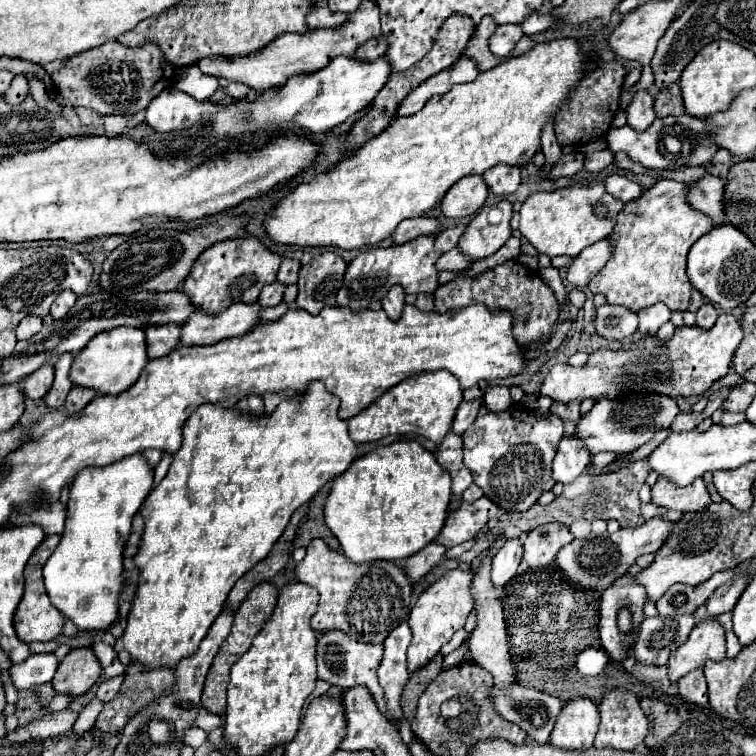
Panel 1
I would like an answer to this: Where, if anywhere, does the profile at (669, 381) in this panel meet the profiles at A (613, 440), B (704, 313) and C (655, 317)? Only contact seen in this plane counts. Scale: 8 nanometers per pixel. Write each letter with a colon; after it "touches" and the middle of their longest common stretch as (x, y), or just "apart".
A: touches (636, 394)
B: touches (711, 327)
C: touches (647, 336)

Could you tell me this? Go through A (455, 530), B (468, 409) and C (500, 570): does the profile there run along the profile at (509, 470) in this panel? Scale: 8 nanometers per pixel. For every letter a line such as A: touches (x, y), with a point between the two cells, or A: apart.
A: touches (493, 502)
B: touches (474, 420)
C: apart

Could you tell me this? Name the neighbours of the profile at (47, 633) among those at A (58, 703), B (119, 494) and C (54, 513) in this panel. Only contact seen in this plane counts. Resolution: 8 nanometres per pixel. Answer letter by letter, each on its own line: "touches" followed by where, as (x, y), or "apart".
A: apart
B: touches (44, 582)
C: touches (52, 534)

